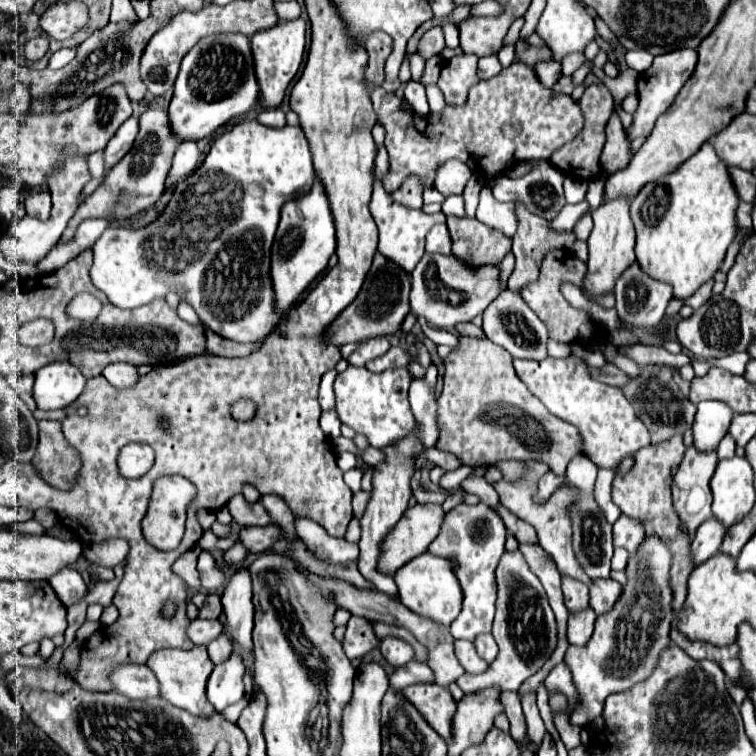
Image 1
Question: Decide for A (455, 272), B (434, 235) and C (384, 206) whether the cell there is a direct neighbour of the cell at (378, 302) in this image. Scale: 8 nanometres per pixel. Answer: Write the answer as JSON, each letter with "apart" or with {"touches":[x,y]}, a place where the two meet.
{"A":{"touches":[409,292]},"B":"apart","C":{"touches":[393,262]}}

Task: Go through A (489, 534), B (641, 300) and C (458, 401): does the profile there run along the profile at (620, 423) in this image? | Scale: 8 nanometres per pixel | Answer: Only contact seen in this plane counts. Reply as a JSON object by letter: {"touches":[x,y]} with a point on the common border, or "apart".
{"A":"apart","B":"apart","C":{"touches":[545,406]}}

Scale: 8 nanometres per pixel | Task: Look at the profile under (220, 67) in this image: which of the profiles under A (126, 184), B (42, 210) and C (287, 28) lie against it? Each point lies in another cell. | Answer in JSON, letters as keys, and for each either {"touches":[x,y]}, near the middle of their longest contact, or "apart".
{"A":{"touches":[170,128]},"B":"apart","C":{"touches":[254,72]}}

